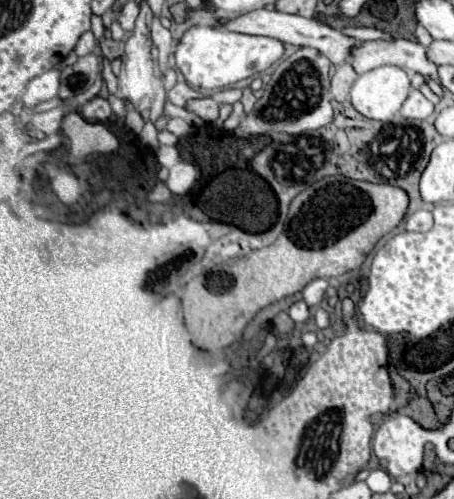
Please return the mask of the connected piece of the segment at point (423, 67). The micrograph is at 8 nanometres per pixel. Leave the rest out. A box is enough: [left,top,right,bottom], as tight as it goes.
[351,39,437,81]

